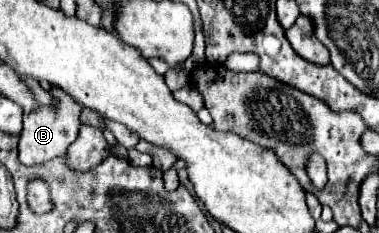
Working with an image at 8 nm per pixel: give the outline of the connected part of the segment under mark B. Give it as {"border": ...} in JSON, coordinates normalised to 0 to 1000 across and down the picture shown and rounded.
{"border":[[[140,369],[129,403],[150,429],[140,464],[108,455],[98,464],[98,481],[77,481],[77,498],[61,498],[61,558],[55,558],[55,601],[50,601],[50,687],[71,712],[124,695],[145,670],[166,670],[182,618],[193,618],[208,575],[214,455],[177,395],[161,395],[161,378],[150,369]]]}

